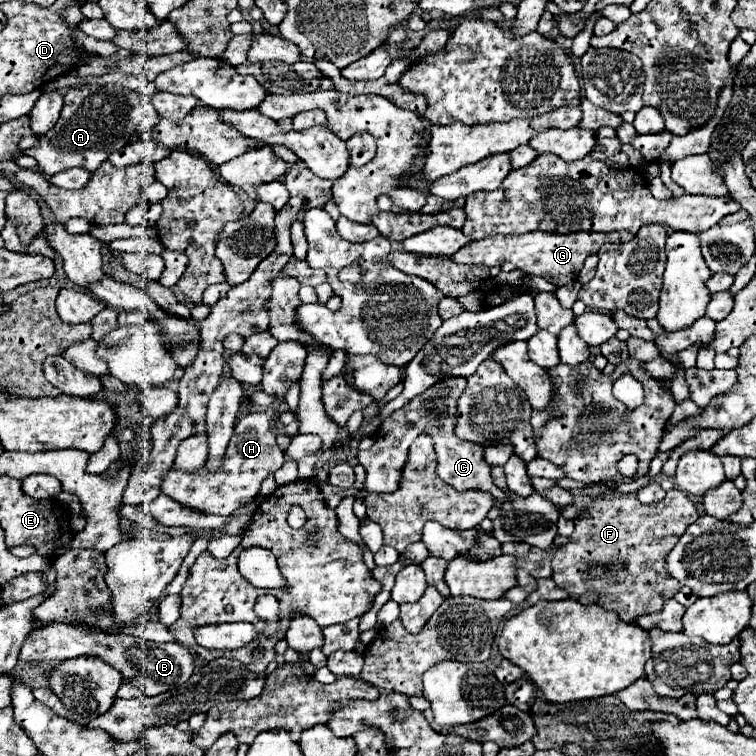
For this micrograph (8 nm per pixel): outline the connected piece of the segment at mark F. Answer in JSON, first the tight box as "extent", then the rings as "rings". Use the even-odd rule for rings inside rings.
{"extent":[553,489,699,623],"rings":[[[679,489],[667,491],[665,499],[653,505],[639,503],[633,493],[615,495],[613,501],[593,501],[581,511],[569,543],[557,549],[553,555],[553,581],[573,597],[595,589],[599,593],[597,605],[605,611],[617,613],[625,623],[633,623],[637,617],[647,613],[657,613],[661,611],[663,603],[675,597],[675,593],[681,589],[681,585],[669,577],[665,559],[685,529],[697,519],[699,511],[695,503]],[[615,559],[627,563],[625,577],[621,577],[621,581],[613,581],[613,577],[609,579],[605,573],[601,573],[597,579],[591,577],[591,573],[583,573],[583,565],[587,561],[609,563]]]}

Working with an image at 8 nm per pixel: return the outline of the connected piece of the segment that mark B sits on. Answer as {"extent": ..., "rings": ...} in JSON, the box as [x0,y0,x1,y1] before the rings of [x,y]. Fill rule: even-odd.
{"extent":[19,623,195,697],"rings":[[[49,623],[39,629],[33,629],[25,639],[19,659],[21,661],[65,661],[77,655],[101,657],[105,663],[119,669],[123,683],[117,691],[117,697],[139,697],[139,695],[161,695],[169,689],[183,685],[195,669],[195,657],[189,647],[181,643],[153,643],[135,635],[125,633],[101,633],[97,629],[73,627],[61,623]]]}

